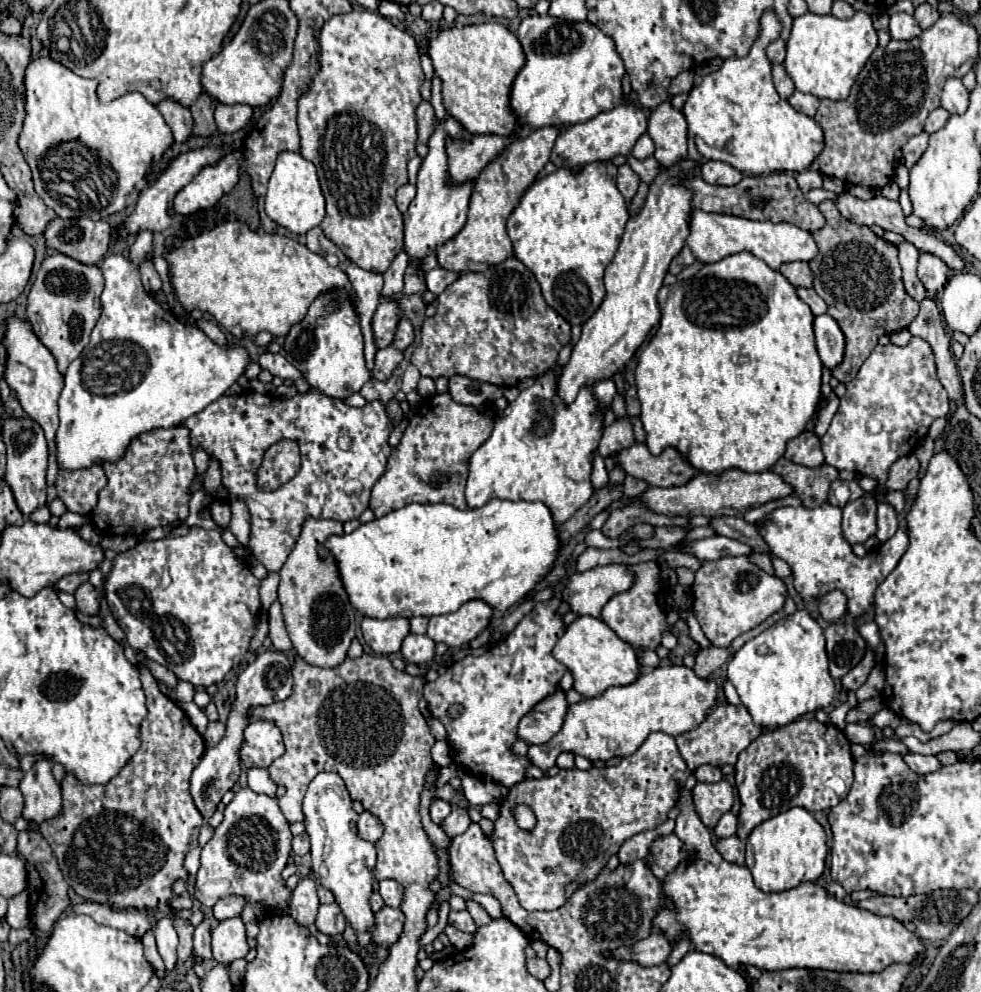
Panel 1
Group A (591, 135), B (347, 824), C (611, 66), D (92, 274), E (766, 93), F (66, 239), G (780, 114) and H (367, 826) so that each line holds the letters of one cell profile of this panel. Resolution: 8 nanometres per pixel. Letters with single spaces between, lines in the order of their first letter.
A
B
C
D
E G
F
H

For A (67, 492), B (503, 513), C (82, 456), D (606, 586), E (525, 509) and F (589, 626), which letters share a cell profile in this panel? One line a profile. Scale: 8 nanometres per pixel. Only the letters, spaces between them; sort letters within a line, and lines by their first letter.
A
B E
C
D
F

